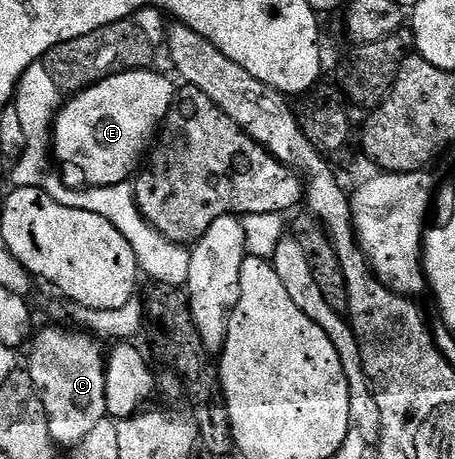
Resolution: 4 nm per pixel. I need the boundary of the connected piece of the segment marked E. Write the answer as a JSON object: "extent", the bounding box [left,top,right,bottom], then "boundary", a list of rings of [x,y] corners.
{"extent":[53,69,177,189],"boundary":[[[131,69],[128,73],[115,73],[112,77],[106,77],[104,81],[89,86],[83,92],[74,94],[68,100],[71,102],[68,105],[66,102],[56,113],[53,126],[53,157],[61,170],[63,182],[70,189],[100,189],[121,185],[140,168],[177,96],[176,86],[171,86],[170,79],[155,72],[151,69]]]}

